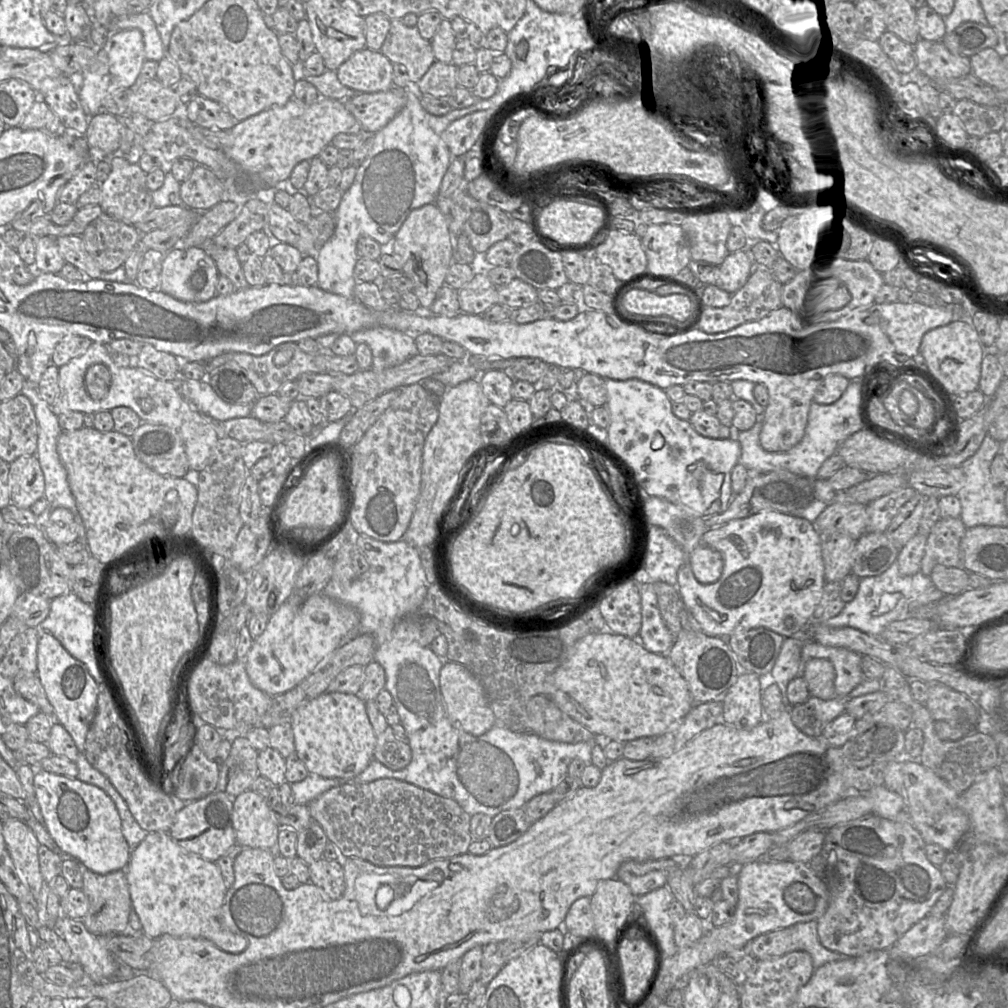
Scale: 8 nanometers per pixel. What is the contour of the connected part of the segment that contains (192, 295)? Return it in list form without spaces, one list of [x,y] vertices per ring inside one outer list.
[[[204,247],[173,248],[165,253],[158,289],[187,302],[206,302],[217,295],[220,273]]]

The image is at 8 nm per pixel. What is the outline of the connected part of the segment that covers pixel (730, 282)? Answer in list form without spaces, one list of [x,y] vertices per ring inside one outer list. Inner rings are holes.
[[[748,250],[729,253],[719,266],[719,276],[715,285],[734,294],[747,282],[754,269],[754,261]]]

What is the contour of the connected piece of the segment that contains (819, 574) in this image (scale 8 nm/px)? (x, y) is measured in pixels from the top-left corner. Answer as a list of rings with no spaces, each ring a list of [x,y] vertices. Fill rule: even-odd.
[[[761,511],[710,528],[702,536],[702,545],[721,555],[723,571],[720,578],[711,584],[701,584],[688,562],[677,574],[676,587],[697,627],[707,635],[723,638],[737,630],[753,628],[766,628],[784,638],[806,636],[806,628],[813,620],[826,583],[819,533],[814,523],[777,511]]]

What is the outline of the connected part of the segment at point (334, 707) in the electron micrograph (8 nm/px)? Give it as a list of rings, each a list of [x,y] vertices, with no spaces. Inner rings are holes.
[[[326,691],[297,708],[290,717],[295,752],[309,773],[353,780],[373,760],[376,737],[365,702],[355,694]]]

